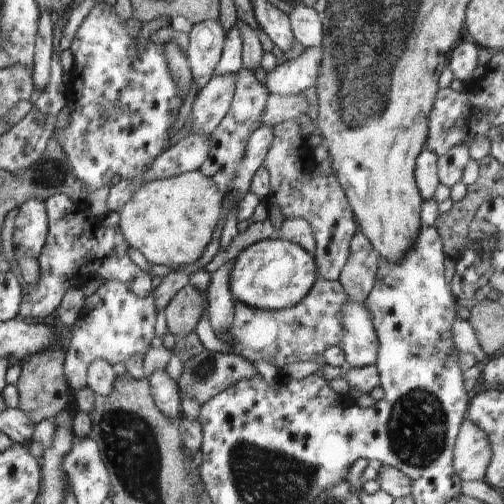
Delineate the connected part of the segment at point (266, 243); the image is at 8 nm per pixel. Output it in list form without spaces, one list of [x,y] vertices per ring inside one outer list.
[[[264,239],[247,246],[241,249],[234,262],[230,281],[234,302],[262,310],[296,306],[310,292],[316,280],[313,255],[300,245],[282,239]]]

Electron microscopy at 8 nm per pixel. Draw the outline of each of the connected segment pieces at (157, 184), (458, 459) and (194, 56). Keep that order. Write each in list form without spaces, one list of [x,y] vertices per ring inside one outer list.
[[[200,169],[167,179],[143,182],[119,212],[119,226],[129,246],[140,250],[149,263],[165,264],[169,267],[172,264],[178,264],[180,267],[191,265],[202,256],[204,249],[212,240],[212,233],[222,218],[224,197],[225,195],[218,190],[212,178],[204,176]]]
[[[467,416],[461,422],[452,450],[452,467],[461,480],[482,481],[493,450],[487,434]]]
[[[205,20],[193,24],[185,55],[191,66],[191,77],[199,90],[214,76],[226,35],[220,20]]]

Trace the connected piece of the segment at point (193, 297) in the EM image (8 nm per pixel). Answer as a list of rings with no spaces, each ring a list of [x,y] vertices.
[[[188,283],[181,288],[163,310],[167,329],[176,338],[182,338],[195,330],[206,309],[204,292]]]

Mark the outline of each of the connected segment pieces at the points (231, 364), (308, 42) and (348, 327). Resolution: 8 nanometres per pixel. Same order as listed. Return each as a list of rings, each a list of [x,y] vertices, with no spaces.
[[[204,350],[183,364],[183,372],[177,380],[177,384],[181,394],[194,397],[202,405],[240,379],[253,379],[255,374],[258,374],[258,372],[254,365],[240,355],[235,355],[232,352],[223,353]]]
[[[296,6],[288,15],[295,40],[306,49],[320,48],[323,39],[323,24],[313,7]]]
[[[350,301],[343,309],[343,337],[338,346],[352,367],[374,365],[377,361],[377,336],[364,303]]]

